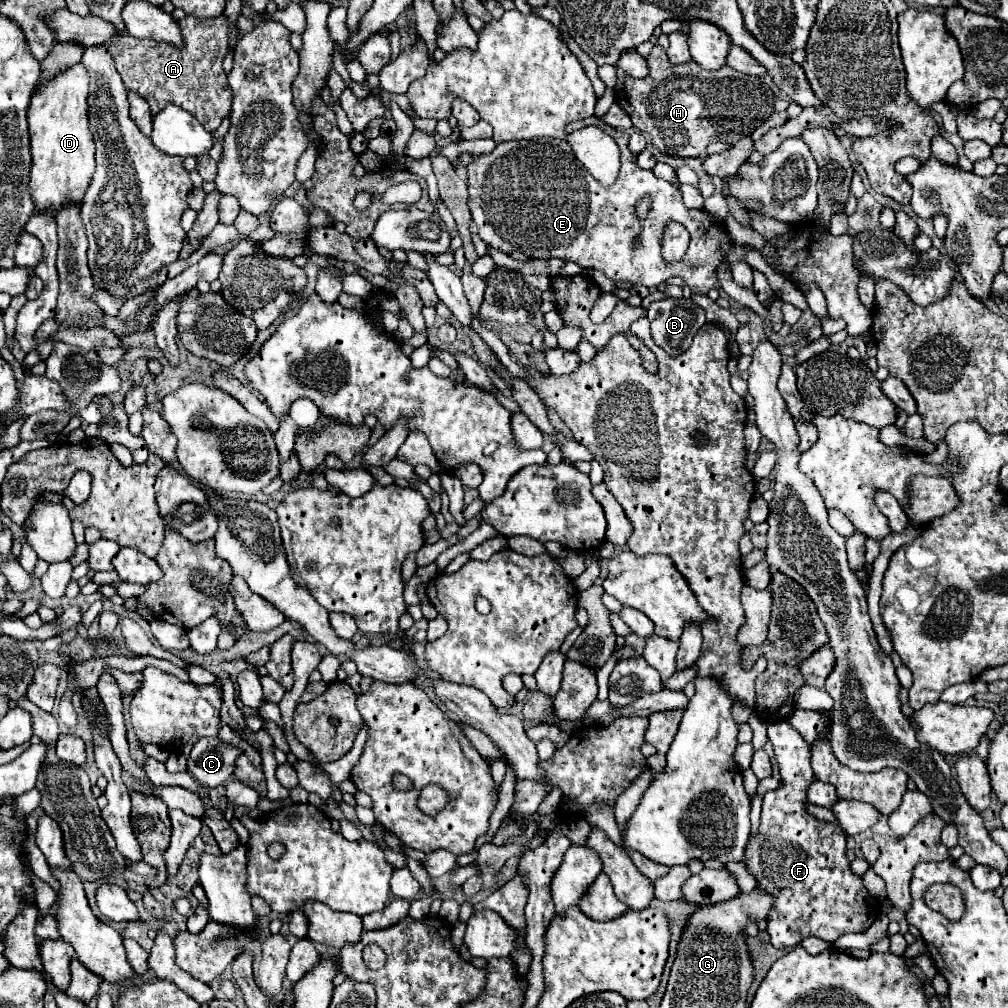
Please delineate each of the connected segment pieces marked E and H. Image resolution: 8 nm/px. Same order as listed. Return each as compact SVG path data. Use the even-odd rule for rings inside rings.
M596 116L570 124L570 130L586 126L598 126L620 146L622 166L618 180L612 186L602 186L580 164L566 140L500 142L494 152L476 156L466 168L468 208L478 226L478 236L502 252L518 250L528 258L572 260L584 268L600 270L616 284L632 282L650 288L672 276L680 276L692 294L706 294L710 288L720 288L716 266L724 260L724 252L732 244L724 224L720 220L714 224L714 216L706 210L688 210L676 186L656 178L652 170L638 168L636 156L628 152L628 132L616 130ZM644 194L652 194L654 204L642 226L634 216L634 204ZM668 220L684 224L690 232L690 252L674 264L666 264L660 258L662 230ZM638 234L642 236L642 246L634 250L632 240Z
M658 44L646 56L646 62L646 78L632 78L618 68L614 94L616 102L630 116L632 126L648 134L650 142L664 154L700 156L710 142L722 140L736 144L774 112L774 94L758 76L748 76L732 68L704 70L696 62L676 66L668 62L664 48Z

